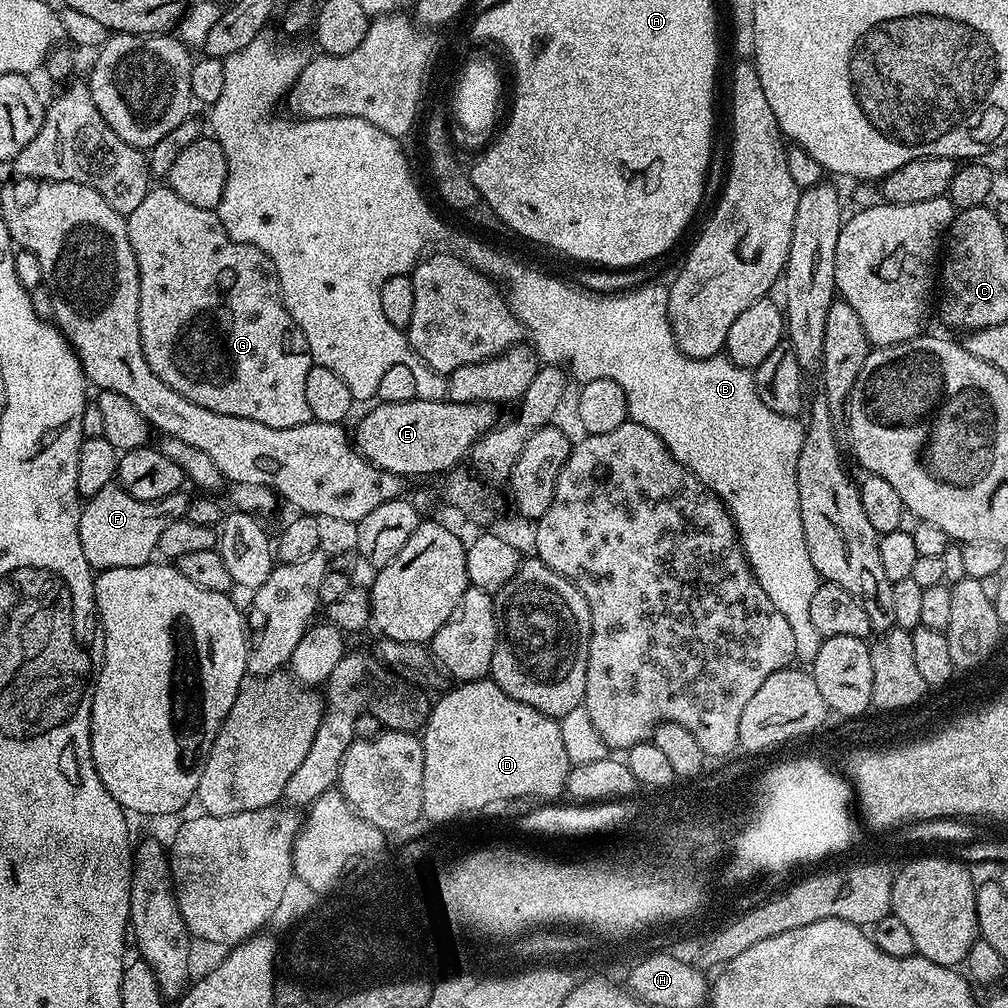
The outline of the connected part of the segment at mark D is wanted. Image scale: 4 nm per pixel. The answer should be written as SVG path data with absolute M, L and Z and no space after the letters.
M491 678L460 682L452 687L456 688L431 705L428 723L422 729L422 802L430 802L432 816L456 816L457 810L477 808L482 802L496 800L497 794L554 792L560 796L565 791L570 765L566 746L562 746L559 719L510 698Z

